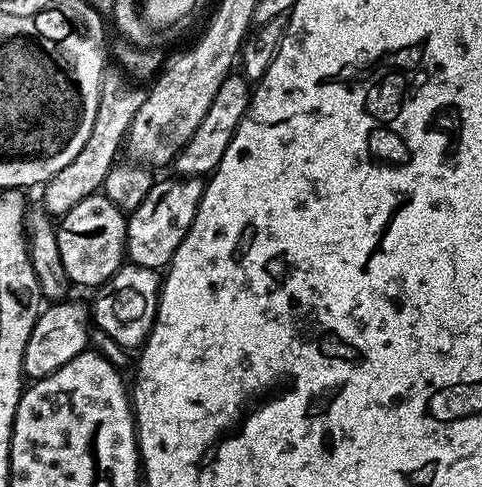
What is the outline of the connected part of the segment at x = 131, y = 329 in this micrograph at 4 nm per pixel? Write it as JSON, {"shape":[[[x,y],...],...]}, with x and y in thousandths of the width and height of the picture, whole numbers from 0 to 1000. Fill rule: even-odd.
{"shape":[[[266,538],[214,583],[195,591],[197,616],[185,622],[187,653],[195,669],[216,678],[251,715],[295,715],[322,665],[322,645],[330,639],[332,595],[334,565],[324,550]]]}

